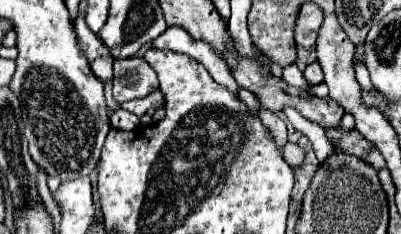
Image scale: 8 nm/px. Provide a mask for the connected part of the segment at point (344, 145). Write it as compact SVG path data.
M325 130L325 134L327 134L329 142L333 144L333 148L339 146L343 152L355 154L355 156L359 156L359 158L365 158L367 152L373 148L373 146L369 146L369 142L365 142L365 140L361 138L361 134L357 134L355 130L351 130L351 132Z

